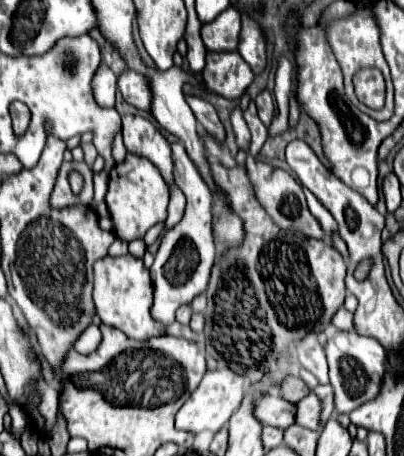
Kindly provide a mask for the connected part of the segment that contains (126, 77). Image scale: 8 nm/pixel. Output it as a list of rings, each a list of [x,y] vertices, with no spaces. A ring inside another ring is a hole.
[[[125,70],[117,80],[117,88],[119,88],[121,96],[125,98],[125,102],[129,102],[131,106],[135,106],[139,110],[149,110],[151,92],[149,92],[147,78],[143,78],[141,74],[137,74],[133,70]]]

